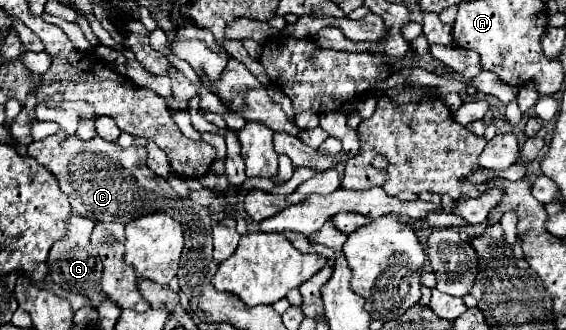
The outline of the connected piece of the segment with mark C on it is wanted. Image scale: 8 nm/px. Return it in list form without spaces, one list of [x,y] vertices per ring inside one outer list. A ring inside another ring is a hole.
[[[61,129],[53,137],[33,141],[29,145],[29,155],[57,177],[59,187],[69,197],[75,215],[93,221],[117,221],[127,225],[143,215],[159,211],[169,213],[169,199],[163,197],[163,187],[167,187],[167,181],[153,175],[147,167],[147,151],[143,147],[131,145],[129,149],[123,149],[117,143],[103,141],[101,137],[81,141],[77,135],[67,137]]]

